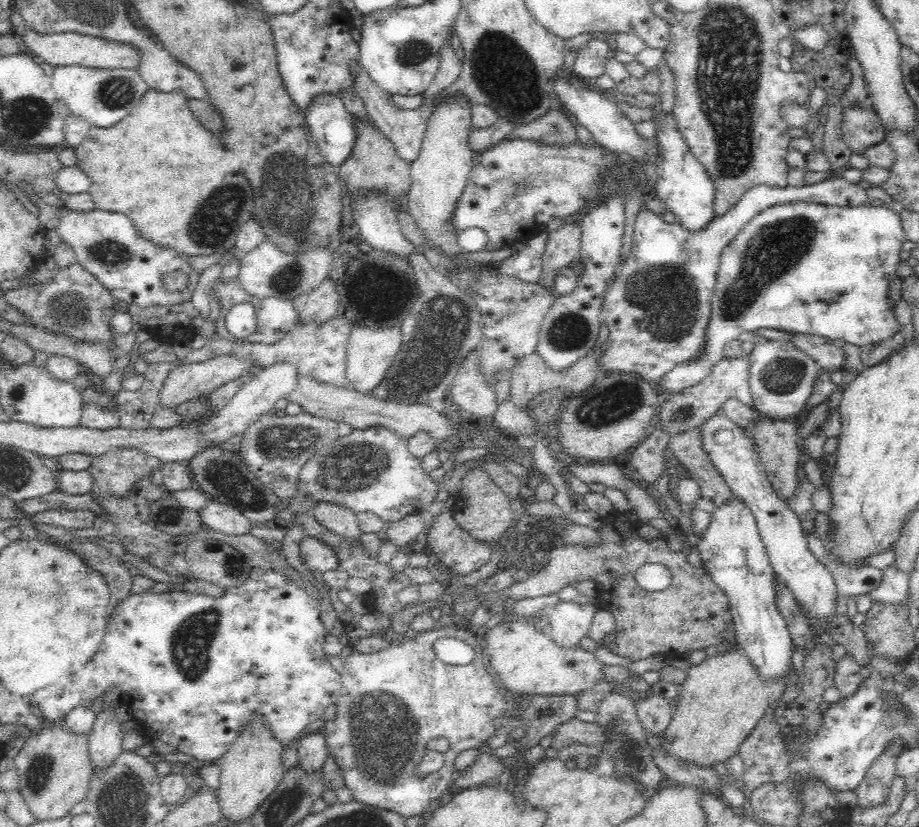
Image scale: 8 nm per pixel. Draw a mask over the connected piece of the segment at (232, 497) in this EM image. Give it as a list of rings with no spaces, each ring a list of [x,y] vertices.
[[[222,445],[206,448],[188,462],[196,482],[195,487],[210,495],[212,500],[240,509],[240,512],[253,522],[278,524],[277,496],[250,472],[238,454],[229,454],[229,452],[221,450],[221,447]]]

